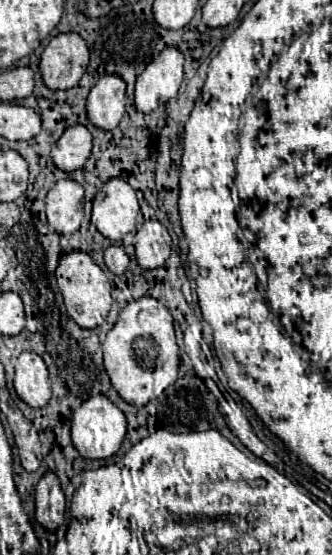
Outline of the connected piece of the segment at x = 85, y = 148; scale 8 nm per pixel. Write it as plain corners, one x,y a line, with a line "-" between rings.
71,126
51,148
51,158
55,166
63,172
73,172
85,166
91,154
91,134
85,126

